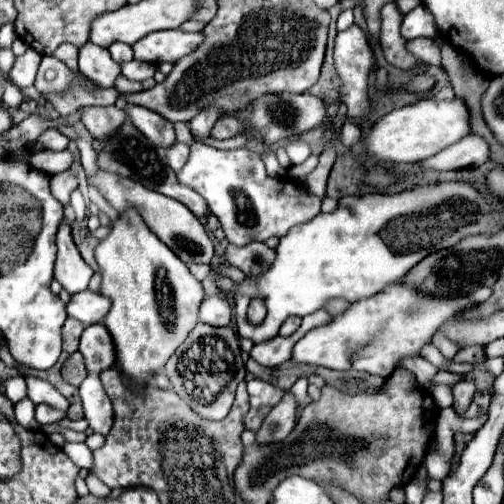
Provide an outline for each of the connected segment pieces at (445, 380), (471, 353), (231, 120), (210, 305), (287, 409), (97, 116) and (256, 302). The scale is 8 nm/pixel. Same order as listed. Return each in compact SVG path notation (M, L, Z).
M439 371L437 375L433 378L433 383L435 384L455 384L465 380L465 375L457 374L449 371Z
M476 345L461 349L453 358L453 361L458 363L466 362L473 364L475 362L483 360L485 357L485 347L482 345Z
M223 115L217 119L217 123L213 125L211 129L211 137L215 139L229 139L229 137L235 137L239 131L243 131L245 125L235 119L235 117L229 117L229 115Z
M217 291L213 295L207 295L203 303L199 305L199 321L223 327L231 323L231 303L225 293Z
M287 391L283 401L279 405L275 405L269 411L269 415L265 417L255 443L273 443L273 441L285 439L291 433L291 429L295 427L297 409L299 409L299 405L295 401L295 395L291 391Z
M115 105L109 107L81 107L81 121L89 129L91 135L103 139L103 135L111 135L119 123L125 119L125 111L117 109Z
M255 297L251 299L249 303L249 311L247 311L247 317L251 323L257 325L261 323L267 315L267 307L265 307L265 301L261 297Z

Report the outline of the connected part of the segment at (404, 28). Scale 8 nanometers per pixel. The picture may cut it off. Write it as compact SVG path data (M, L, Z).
M419 5L417 9L405 15L401 23L401 33L405 37L423 37L425 33L437 33L435 15L431 15L431 11L425 5Z

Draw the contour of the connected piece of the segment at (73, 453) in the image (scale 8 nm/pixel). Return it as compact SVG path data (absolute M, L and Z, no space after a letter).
M65 443L63 451L73 459L75 465L79 465L83 469L91 467L91 451L89 451L87 445L83 445L83 443Z

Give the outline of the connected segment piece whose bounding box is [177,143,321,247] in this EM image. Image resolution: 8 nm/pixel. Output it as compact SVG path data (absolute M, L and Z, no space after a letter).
M193 143L191 157L177 173L177 179L207 201L211 213L221 221L225 239L239 247L247 241L265 241L273 235L283 237L293 225L307 223L321 211L319 197L289 179L271 179L265 173L263 159L247 149L227 151L205 143Z

